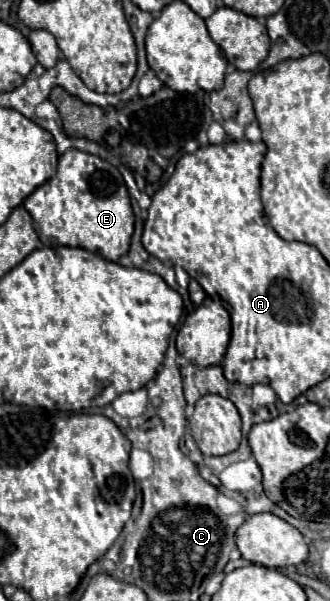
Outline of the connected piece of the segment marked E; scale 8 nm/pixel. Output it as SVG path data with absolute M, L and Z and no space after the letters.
M79 149L63 153L55 177L37 187L23 205L39 225L41 233L55 245L81 247L115 263L129 251L133 209L125 181L117 167L97 155Z

